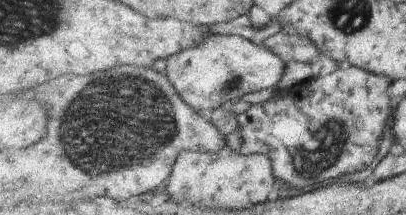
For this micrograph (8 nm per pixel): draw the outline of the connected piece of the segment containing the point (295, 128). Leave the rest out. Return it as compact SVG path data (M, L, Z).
M342 67L320 78L314 77L300 82L298 89L288 91L285 97L273 101L252 104L237 115L238 131L242 137L239 152L242 155L260 155L266 153L274 165L274 177L292 188L310 187L311 183L322 183L336 179L341 175L356 173L374 163L374 157L380 149L380 135L384 133L390 117L390 77L374 75L358 67Z

